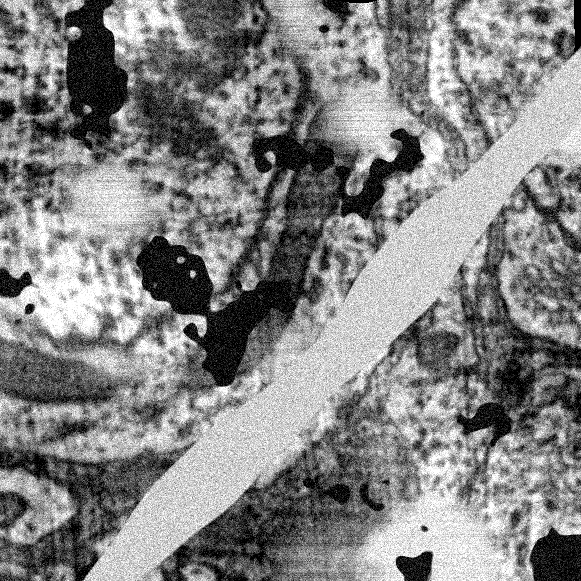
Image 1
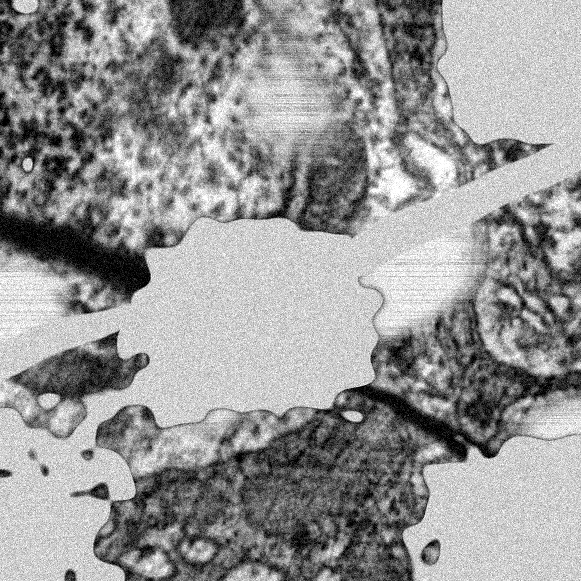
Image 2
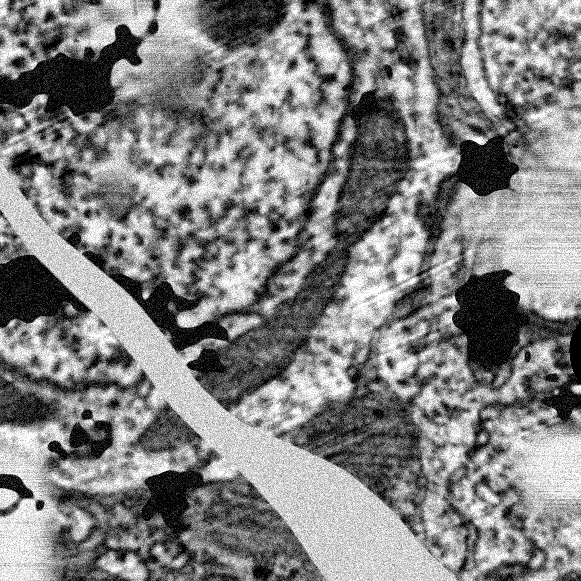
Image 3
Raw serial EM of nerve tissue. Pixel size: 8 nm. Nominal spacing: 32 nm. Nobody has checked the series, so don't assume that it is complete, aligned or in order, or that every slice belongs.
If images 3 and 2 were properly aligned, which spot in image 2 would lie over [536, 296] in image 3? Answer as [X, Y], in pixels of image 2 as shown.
[518, 357]

